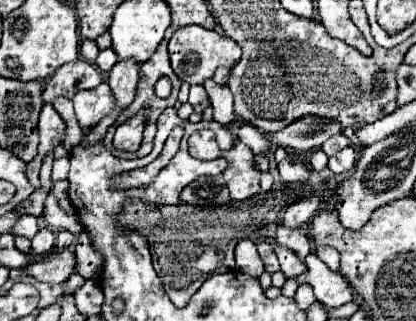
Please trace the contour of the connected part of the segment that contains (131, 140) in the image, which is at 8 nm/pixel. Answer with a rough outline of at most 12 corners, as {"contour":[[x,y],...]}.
{"contour":[[144,108],[116,127],[114,147],[136,151],[142,143]]}

